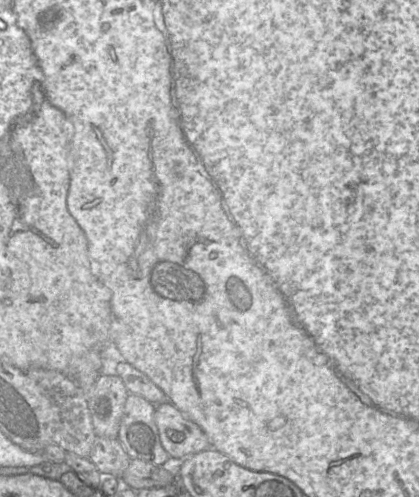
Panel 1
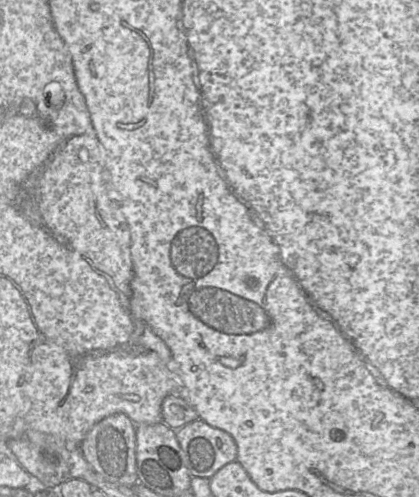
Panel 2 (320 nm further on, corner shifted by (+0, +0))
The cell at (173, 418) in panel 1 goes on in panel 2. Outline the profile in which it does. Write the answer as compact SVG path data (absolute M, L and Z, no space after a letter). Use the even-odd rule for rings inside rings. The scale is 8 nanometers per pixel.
M201 419L174 430L191 476L210 479L221 467L237 458L233 437Z

